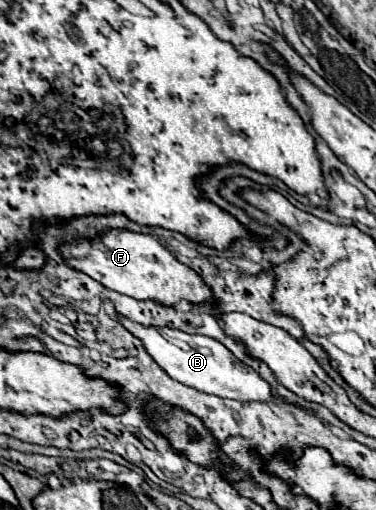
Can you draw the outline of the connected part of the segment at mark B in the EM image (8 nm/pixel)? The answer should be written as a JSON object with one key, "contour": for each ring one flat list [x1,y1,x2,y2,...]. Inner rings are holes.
{"contour":[[119,318,119,322,135,334,145,350,151,354,151,358,177,382,187,384,191,388,197,388,207,394,215,394,221,398,231,398,231,400,241,400,241,402,275,402,279,396,271,390,271,386,255,374,247,364,237,360,221,342,207,338,207,336,197,336,197,334,185,334,181,330,173,328,145,328,141,324,135,324,127,318]]}

